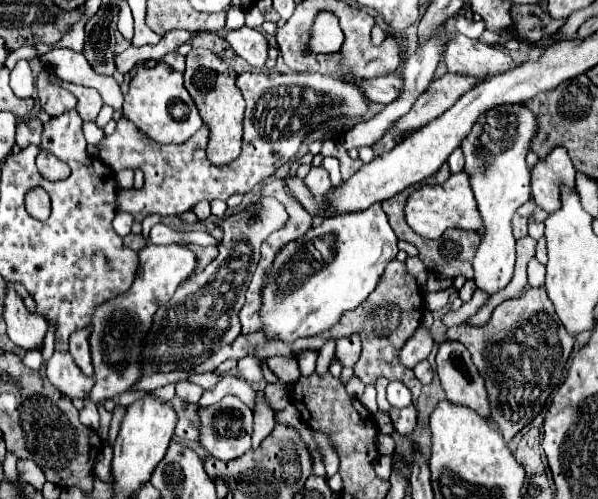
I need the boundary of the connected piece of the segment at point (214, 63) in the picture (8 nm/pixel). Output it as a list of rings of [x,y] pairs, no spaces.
[[[192,49],[186,55],[186,71],[184,71],[184,87],[194,99],[198,113],[206,127],[210,127],[210,139],[206,147],[206,157],[214,165],[232,163],[242,151],[242,119],[244,119],[244,97],[236,87],[234,69],[224,63],[218,55],[206,49]]]

